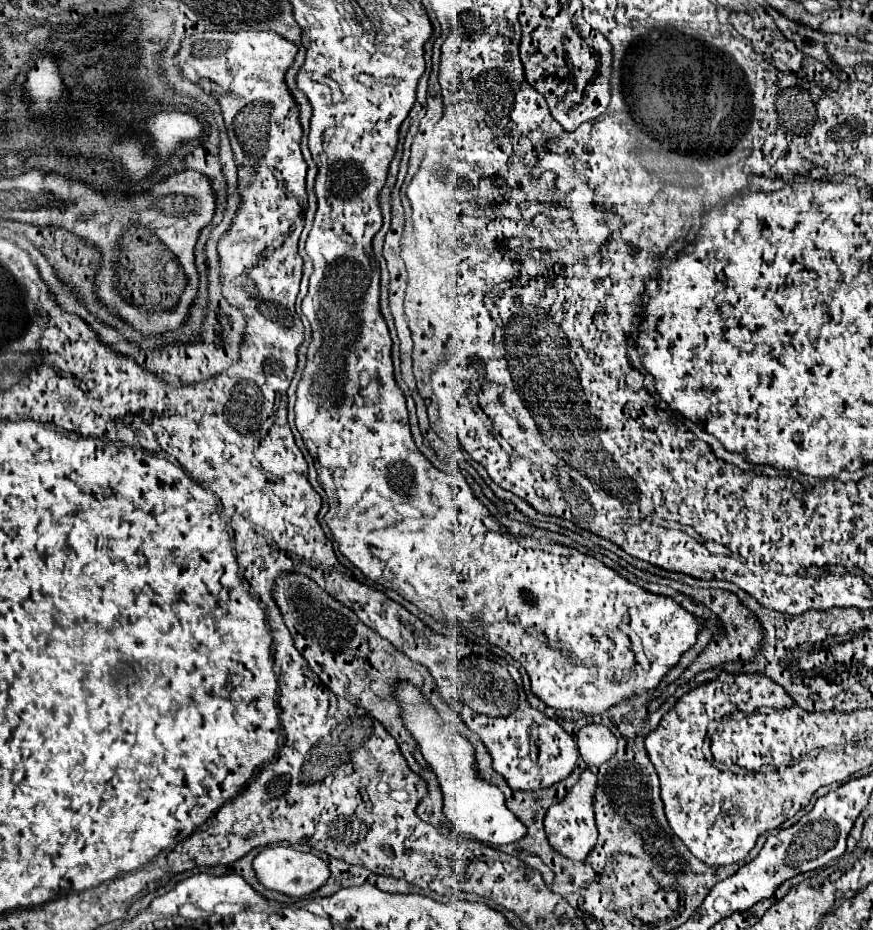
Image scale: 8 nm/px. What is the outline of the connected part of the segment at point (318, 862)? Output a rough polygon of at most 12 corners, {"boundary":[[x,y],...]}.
{"boundary":[[263,849],[253,869],[267,889],[301,897],[331,877],[317,855]]}

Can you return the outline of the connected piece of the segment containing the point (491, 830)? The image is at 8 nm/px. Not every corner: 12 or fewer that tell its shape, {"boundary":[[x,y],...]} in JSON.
{"boundary":[[413,685],[405,727],[439,779],[455,829],[489,845],[525,835],[477,777],[471,743]]}

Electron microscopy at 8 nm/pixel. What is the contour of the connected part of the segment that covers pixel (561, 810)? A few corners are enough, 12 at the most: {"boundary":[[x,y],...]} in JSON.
{"boundary":[[589,769],[543,823],[549,845],[585,861],[597,845]]}

